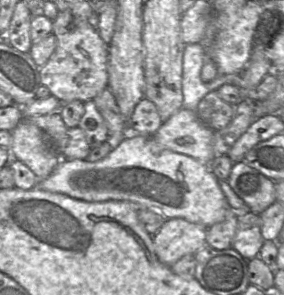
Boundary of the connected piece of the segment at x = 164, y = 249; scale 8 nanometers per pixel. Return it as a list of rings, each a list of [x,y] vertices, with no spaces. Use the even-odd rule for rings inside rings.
[[[167,219],[153,236],[158,260],[171,267],[186,255],[195,255],[207,245],[207,227],[184,219]]]

